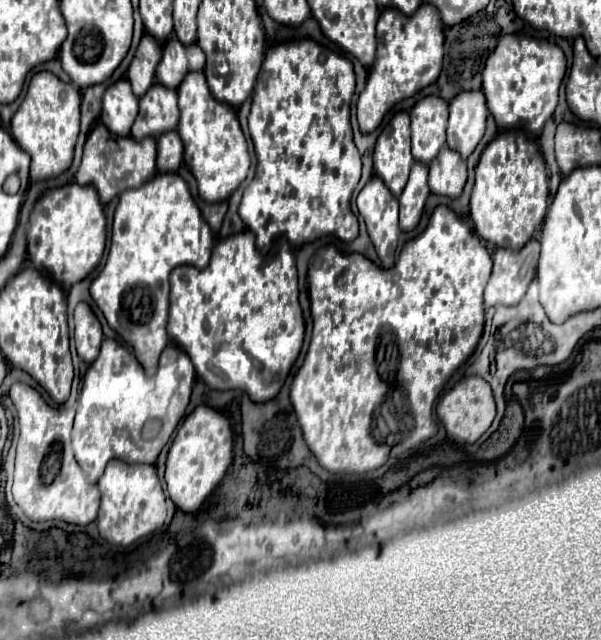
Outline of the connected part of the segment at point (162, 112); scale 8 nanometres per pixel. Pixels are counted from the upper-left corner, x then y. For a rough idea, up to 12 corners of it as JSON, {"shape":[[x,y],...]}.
{"shape":[[155,83],[139,99],[131,137],[177,129],[177,91]]}

